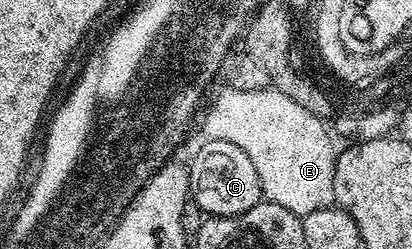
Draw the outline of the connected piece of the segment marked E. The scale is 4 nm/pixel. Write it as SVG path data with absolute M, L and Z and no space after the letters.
M236 87L230 90L219 94L220 107L224 111L218 107L220 113L211 115L205 110L202 121L208 124L208 134L216 123L224 123L220 135L232 137L230 143L238 145L250 157L261 182L263 198L301 217L333 206L338 147L332 144L333 136L330 131L328 136L324 128L325 120L275 89L247 91Z

